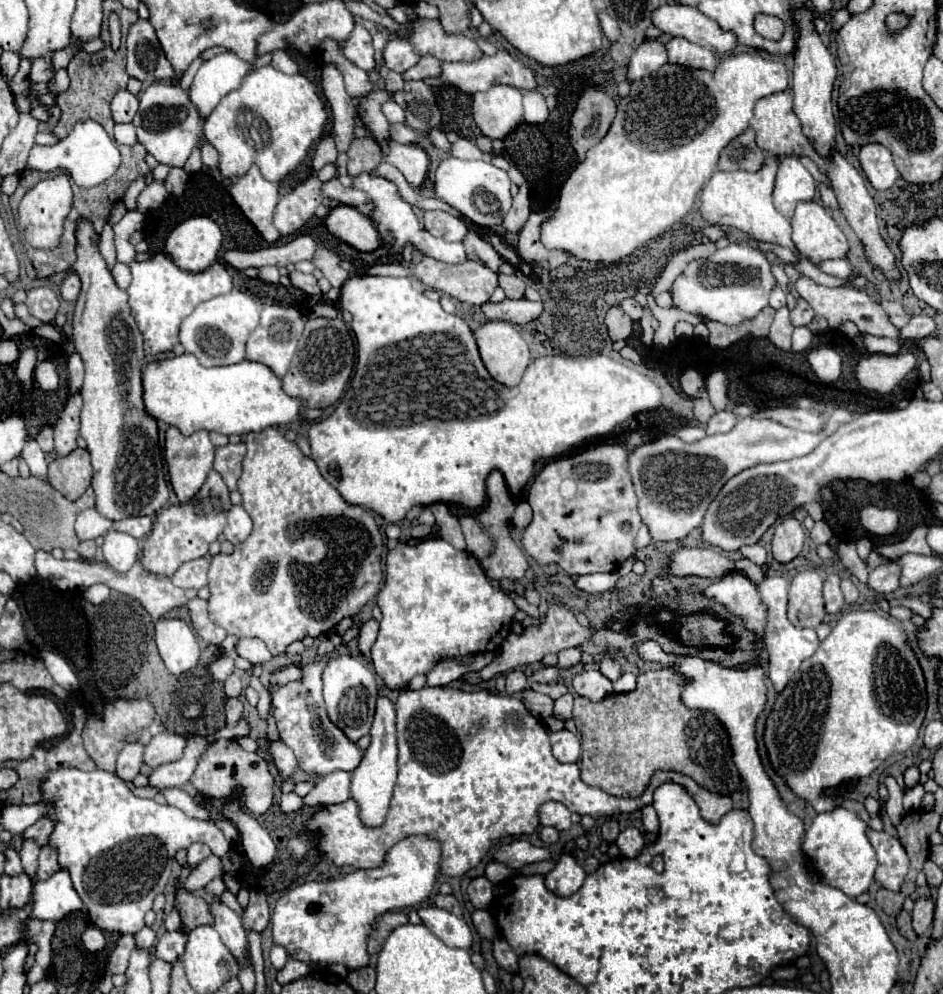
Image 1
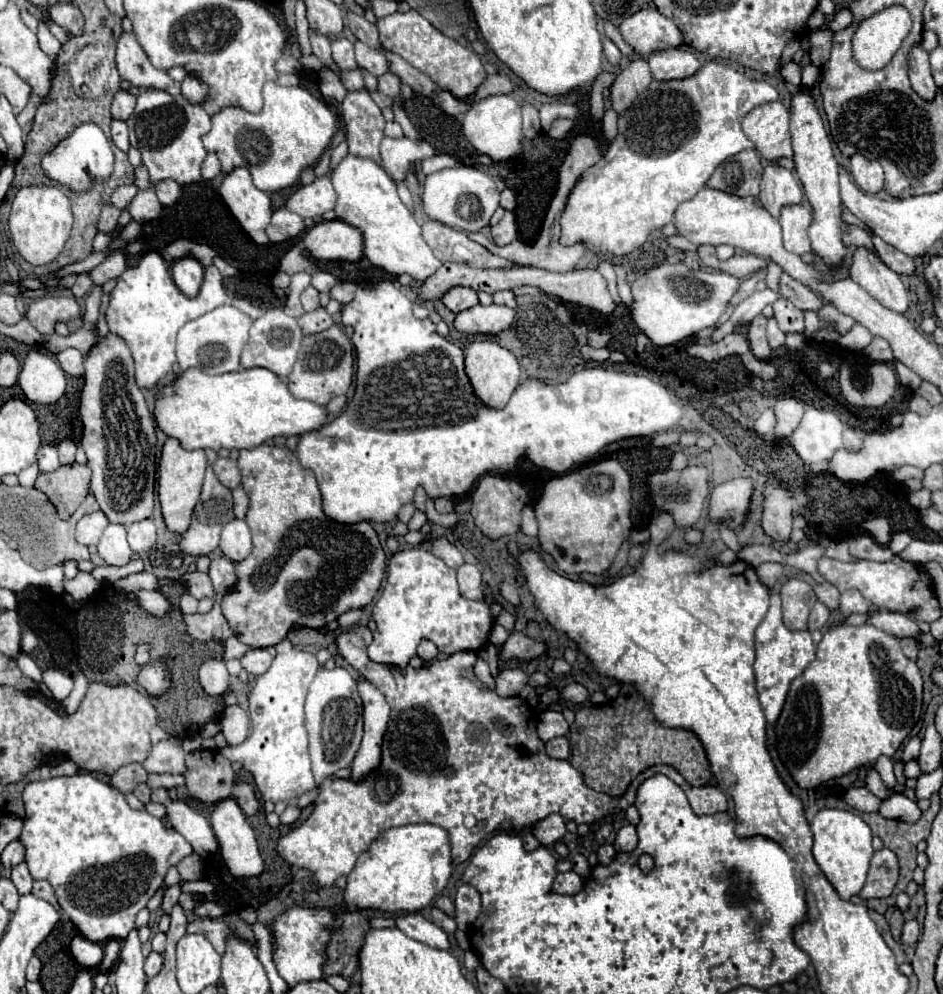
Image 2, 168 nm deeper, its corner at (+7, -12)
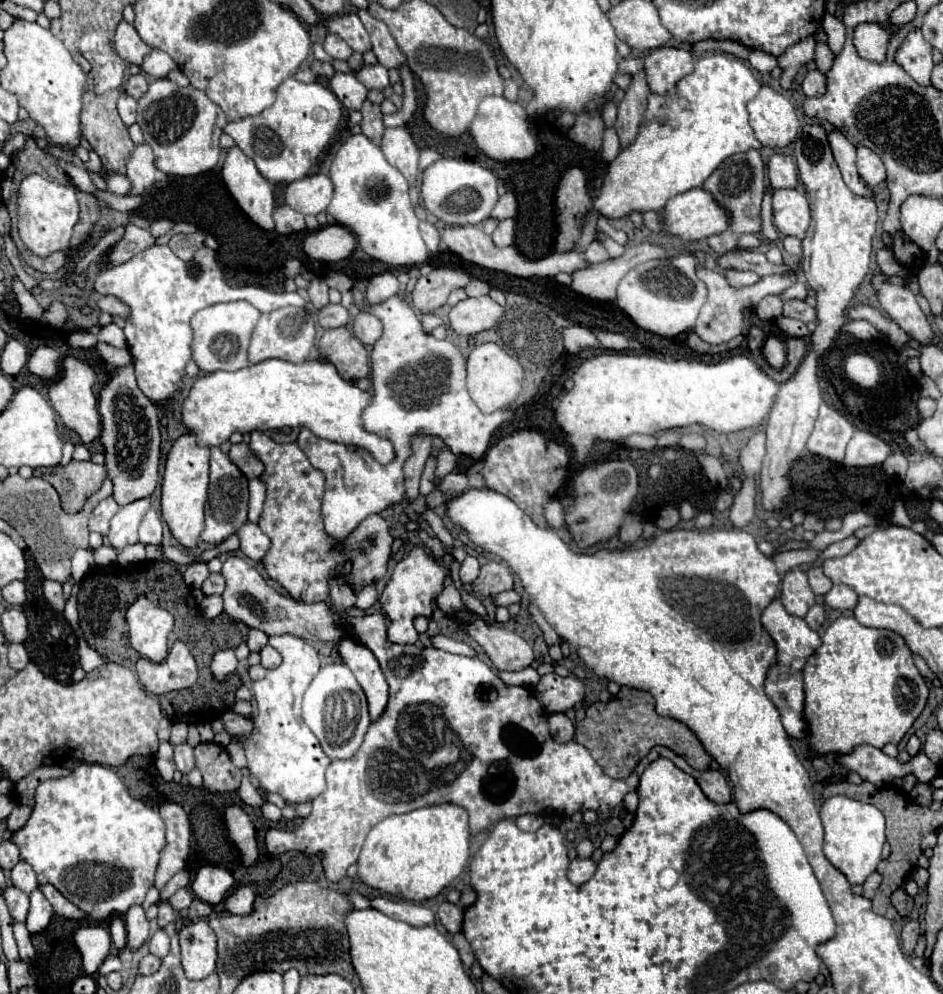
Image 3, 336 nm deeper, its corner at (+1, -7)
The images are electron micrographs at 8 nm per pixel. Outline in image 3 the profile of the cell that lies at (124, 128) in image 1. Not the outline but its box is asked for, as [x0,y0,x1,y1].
[117,91,137,127]

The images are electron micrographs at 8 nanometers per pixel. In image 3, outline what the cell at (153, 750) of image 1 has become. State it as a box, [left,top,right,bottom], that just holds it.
[173,743,195,775]

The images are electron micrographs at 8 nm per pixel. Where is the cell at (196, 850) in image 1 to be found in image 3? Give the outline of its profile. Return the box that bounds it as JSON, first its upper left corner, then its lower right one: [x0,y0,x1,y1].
[157,901,175,929]

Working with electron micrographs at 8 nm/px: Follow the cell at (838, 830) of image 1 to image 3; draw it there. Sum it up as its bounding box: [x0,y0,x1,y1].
[821,795,885,883]

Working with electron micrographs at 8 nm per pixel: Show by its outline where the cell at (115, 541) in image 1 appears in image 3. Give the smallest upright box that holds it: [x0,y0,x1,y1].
[107,497,151,551]

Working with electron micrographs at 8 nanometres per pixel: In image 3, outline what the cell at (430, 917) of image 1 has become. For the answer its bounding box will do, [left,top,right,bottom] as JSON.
[369,897,433,927]

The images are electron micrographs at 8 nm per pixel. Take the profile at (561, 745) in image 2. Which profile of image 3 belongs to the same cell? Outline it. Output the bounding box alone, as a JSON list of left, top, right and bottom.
[549,713,575,743]

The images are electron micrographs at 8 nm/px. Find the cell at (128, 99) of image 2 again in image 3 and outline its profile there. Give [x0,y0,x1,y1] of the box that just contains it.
[125,73,147,99]

